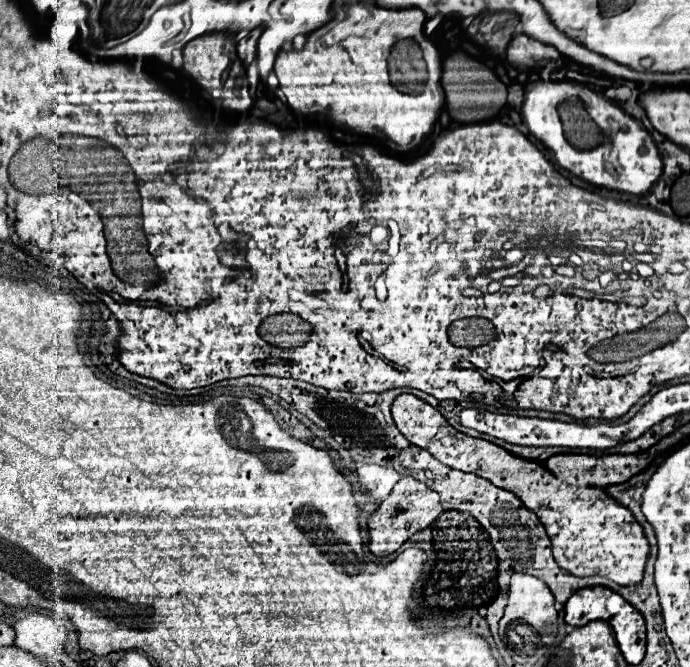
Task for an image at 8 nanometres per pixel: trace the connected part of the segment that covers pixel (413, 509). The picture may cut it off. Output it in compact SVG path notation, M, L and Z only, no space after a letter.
M403 476L395 484L393 492L379 504L379 508L369 518L369 534L371 534L369 550L375 556L393 554L415 532L425 530L427 526L431 526L439 518L441 512L443 512L443 508L441 508L441 502L439 502L437 492L433 492L427 484L423 484L419 480L413 480L413 476L411 478L409 476Z

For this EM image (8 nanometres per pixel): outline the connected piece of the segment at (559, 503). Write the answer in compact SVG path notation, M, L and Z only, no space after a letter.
M413 394L397 396L391 414L399 432L411 444L427 450L445 466L477 474L517 494L529 510L535 512L537 508L537 516L551 538L553 556L563 570L573 576L605 576L621 586L639 584L649 554L649 542L633 514L625 506L615 504L603 488L569 486L539 462L517 458L489 440L471 438L455 430L437 408Z

